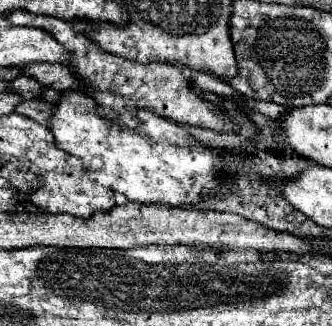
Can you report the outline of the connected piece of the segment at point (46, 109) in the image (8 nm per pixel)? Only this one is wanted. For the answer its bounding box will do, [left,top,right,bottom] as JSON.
[16,101,54,127]

